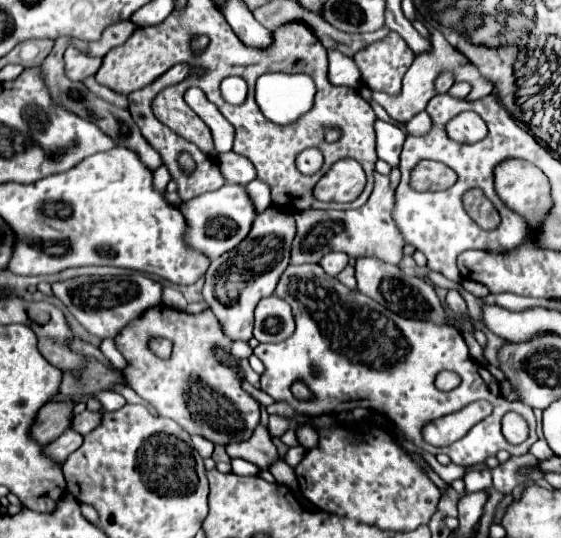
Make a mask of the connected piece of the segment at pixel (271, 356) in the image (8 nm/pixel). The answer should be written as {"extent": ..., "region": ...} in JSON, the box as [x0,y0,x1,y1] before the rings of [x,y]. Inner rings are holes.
{"extent":[253,264,537,466],"region":[[[291,264],[283,272],[275,294],[291,306],[295,332],[279,344],[259,344],[253,350],[253,354],[265,364],[261,390],[273,400],[285,400],[297,412],[307,416],[339,414],[357,408],[357,404],[369,402],[369,410],[383,412],[415,446],[431,454],[443,452],[453,464],[461,466],[483,464],[499,450],[507,450],[511,456],[523,456],[529,452],[531,444],[537,442],[533,410],[523,402],[507,402],[501,396],[499,382],[483,364],[469,356],[467,344],[455,328],[403,318],[359,290],[349,290],[337,278],[325,274],[319,264]],[[311,364],[319,368],[317,378],[311,374]],[[441,370],[457,372],[461,376],[461,386],[451,392],[437,390],[433,382]],[[293,382],[303,382],[311,390],[313,398],[295,398],[291,394]],[[475,400],[491,402],[491,416],[481,420],[465,438],[447,448],[425,446],[421,436],[425,424],[445,416],[445,412],[461,410]],[[509,410],[515,410],[529,422],[529,440],[519,446],[509,444],[501,434],[501,418]]]}

